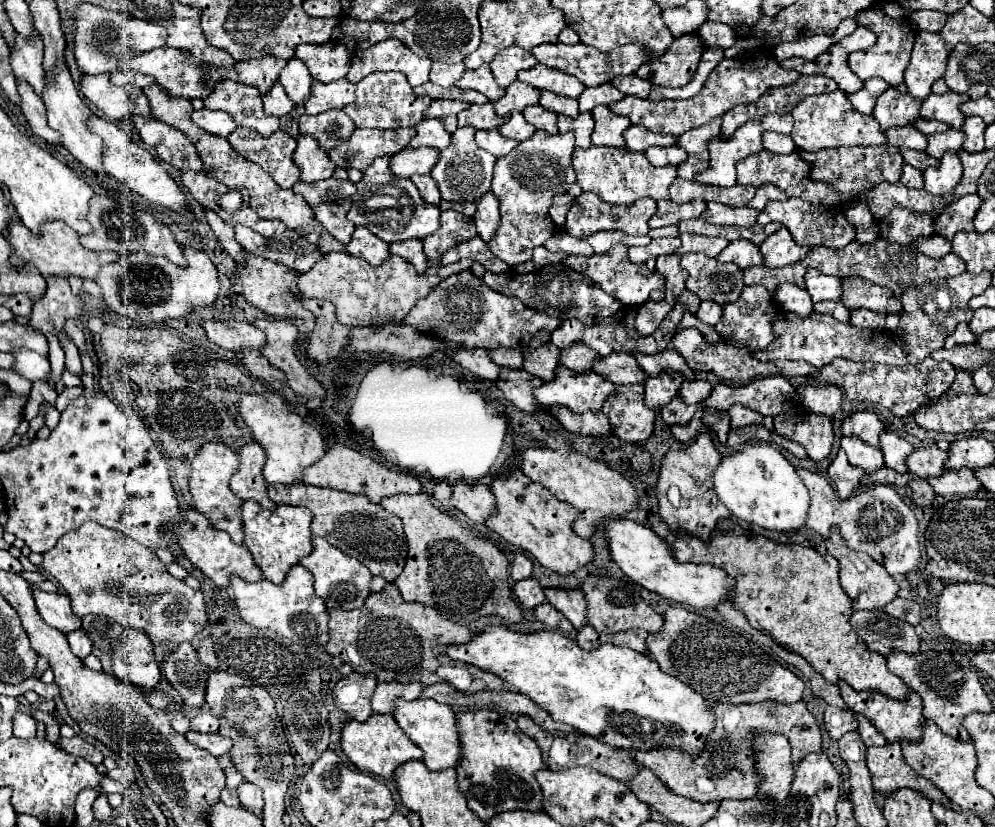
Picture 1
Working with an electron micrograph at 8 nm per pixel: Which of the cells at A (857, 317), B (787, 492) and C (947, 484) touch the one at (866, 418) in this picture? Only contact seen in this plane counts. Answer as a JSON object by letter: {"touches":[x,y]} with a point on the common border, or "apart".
{"A":"apart","B":"apart","C":"apart"}

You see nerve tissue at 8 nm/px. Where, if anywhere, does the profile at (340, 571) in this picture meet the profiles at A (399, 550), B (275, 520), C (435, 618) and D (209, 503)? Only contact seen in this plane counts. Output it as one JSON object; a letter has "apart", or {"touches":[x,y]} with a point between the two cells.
{"A":{"touches":[346,553]},"B":{"touches":[310,552]},"C":{"touches":[351,609]},"D":"apart"}

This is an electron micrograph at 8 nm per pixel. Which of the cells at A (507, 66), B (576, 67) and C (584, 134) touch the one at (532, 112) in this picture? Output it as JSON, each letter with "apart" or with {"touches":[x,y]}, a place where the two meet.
{"A":"apart","B":"apart","C":{"touches":[556,124]}}

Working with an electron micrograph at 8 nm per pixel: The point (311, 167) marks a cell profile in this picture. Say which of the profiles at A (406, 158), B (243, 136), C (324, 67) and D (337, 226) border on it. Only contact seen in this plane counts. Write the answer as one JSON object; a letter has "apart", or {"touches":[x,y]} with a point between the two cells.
{"A":"apart","B":{"touches":[294,162]},"C":"apart","D":{"touches":[315,181]}}

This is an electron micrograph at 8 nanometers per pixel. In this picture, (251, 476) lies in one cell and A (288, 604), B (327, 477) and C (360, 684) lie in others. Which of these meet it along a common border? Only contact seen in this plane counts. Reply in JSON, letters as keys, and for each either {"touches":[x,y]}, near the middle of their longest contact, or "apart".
{"A":"apart","B":"apart","C":"apart"}

